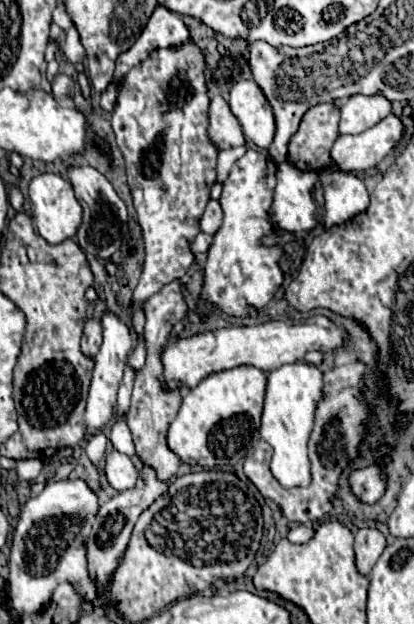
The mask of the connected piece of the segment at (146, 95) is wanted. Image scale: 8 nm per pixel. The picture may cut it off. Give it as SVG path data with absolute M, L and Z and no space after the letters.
M193 41L187 43L187 47L179 47L179 51L153 51L151 57L141 65L133 67L119 85L117 107L113 111L111 123L117 135L117 145L125 157L127 183L131 187L147 253L141 281L131 299L131 307L141 307L167 283L181 279L195 259L189 249L189 241L199 233L199 217L209 201L209 191L215 183L217 159L217 149L207 135L207 109L209 97L205 85L205 59Z

